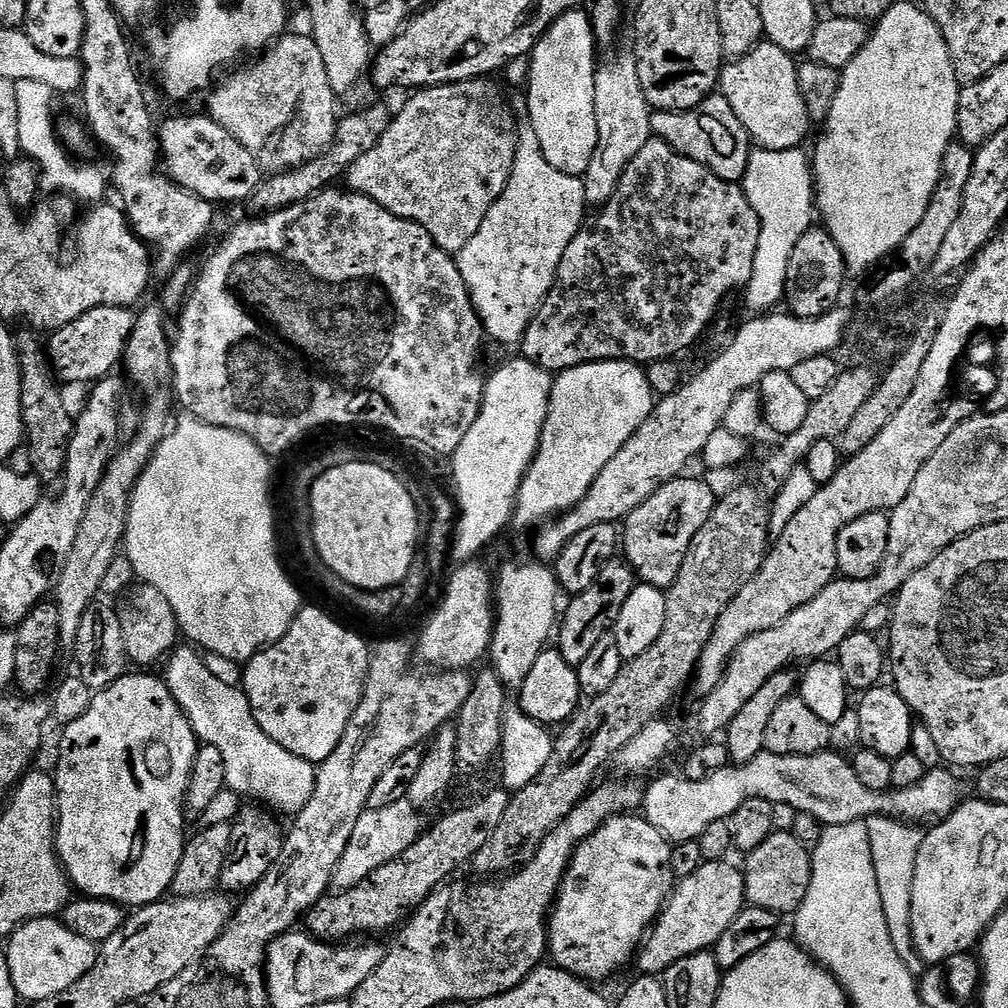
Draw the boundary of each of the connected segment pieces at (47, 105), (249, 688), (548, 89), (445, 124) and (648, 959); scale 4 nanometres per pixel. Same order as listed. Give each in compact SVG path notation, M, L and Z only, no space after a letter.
M25 80L15 81L15 85L18 100L18 142L21 153L40 173L41 189L48 194L67 194L80 202L81 200L103 201L104 184L106 188L105 173L103 176L98 169L91 168L88 162L77 162L68 149L60 143L57 121L55 119L52 121L54 93L50 90L50 86L45 86L43 82Z
M301 607L288 633L277 644L260 649L242 668L242 689L253 710L258 726L278 746L315 766L323 764L342 742L342 734L354 714L364 691L368 674L370 644L356 632L343 628L320 608Z
M573 10L554 20L552 27L544 33L530 53L532 65L528 68L526 116L534 126L534 134L538 134L538 142L542 144L542 154L546 154L546 162L550 162L554 170L562 170L562 174L583 177L598 146L598 118L594 110L594 86L598 71L596 48L598 49L598 41L592 30L591 19L583 11Z
M481 78L413 91L404 109L389 119L388 128L378 138L374 150L366 150L358 162L348 167L347 187L378 202L378 206L390 210L390 214L400 220L418 222L418 226L427 230L443 252L460 252L462 246L478 234L482 218L486 218L486 214L490 214L490 206L498 202L514 170L518 120L512 117L494 81L492 78Z
M724 860L703 862L673 887L664 902L664 908L634 957L635 967L640 967L643 975L659 977L667 968L674 966L674 962L690 954L715 949L718 938L722 938L730 922L734 922L734 918L738 918L738 914L746 907L744 873L737 865L735 868L728 863Z

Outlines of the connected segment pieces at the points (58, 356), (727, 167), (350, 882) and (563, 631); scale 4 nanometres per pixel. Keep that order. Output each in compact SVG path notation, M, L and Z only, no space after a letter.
M95 307L82 314L82 318L75 319L62 328L58 328L49 335L46 342L46 355L53 369L53 375L63 385L95 383L97 380L107 379L115 367L123 361L125 347L129 336L133 332L135 313L131 309L122 307Z
M710 95L689 112L653 111L652 131L674 151L706 166L718 178L733 182L743 181L748 165L750 137L742 122L738 122L734 110L730 110L730 102L726 102L724 96Z
M403 803L391 804L382 810L368 808L358 818L354 825L354 832L350 834L350 842L346 842L346 852L342 858L338 858L338 866L332 875L331 887L333 889L348 892L358 882L362 882L374 870L386 866L386 862L397 860L414 842L419 840L422 835L420 820L416 816L408 816L404 820Z
M613 558L606 562L600 576L586 590L575 593L568 604L568 609L563 609L562 619L558 624L558 636L560 632L560 644L558 650L566 662L574 666L586 662L586 654L594 650L594 646L603 636L613 631L618 614L622 606L626 606L626 598L630 598L633 588L638 581L632 567L623 559Z

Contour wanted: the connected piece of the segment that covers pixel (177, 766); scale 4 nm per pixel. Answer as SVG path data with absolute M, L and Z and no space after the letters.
M125 674L119 676L110 686L99 689L93 695L92 701L89 704L89 709L86 710L81 717L74 718L73 721L65 723L63 725L64 733L60 736L60 757L56 760L56 772L54 771L54 779L56 782L56 831L54 833L54 839L56 841L56 855L60 857L60 867L64 869L71 887L75 889L77 893L83 894L85 897L93 900L109 900L115 904L123 906L128 910L135 910L142 908L146 904L155 904L157 900L165 899L166 893L171 889L174 882L174 874L178 870L178 862L182 858L184 853L184 845L186 843L186 835L184 836L184 816L186 817L186 795L188 792L188 782L192 777L192 767L194 766L194 758L196 757L196 749L198 747L198 739L194 730L191 728L190 722L180 711L179 706L175 702L175 698L172 697L170 690L167 688L165 681L158 675L156 676L131 676L131 674Z

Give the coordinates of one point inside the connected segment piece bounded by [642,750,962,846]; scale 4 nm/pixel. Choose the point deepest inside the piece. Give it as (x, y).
(823, 785)

